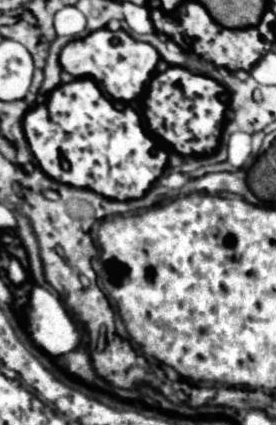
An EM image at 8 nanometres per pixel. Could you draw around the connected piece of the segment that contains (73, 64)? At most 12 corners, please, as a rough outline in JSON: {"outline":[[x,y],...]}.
{"outline":[[124,30],[68,42],[60,66],[112,98],[146,92],[160,54]]}

